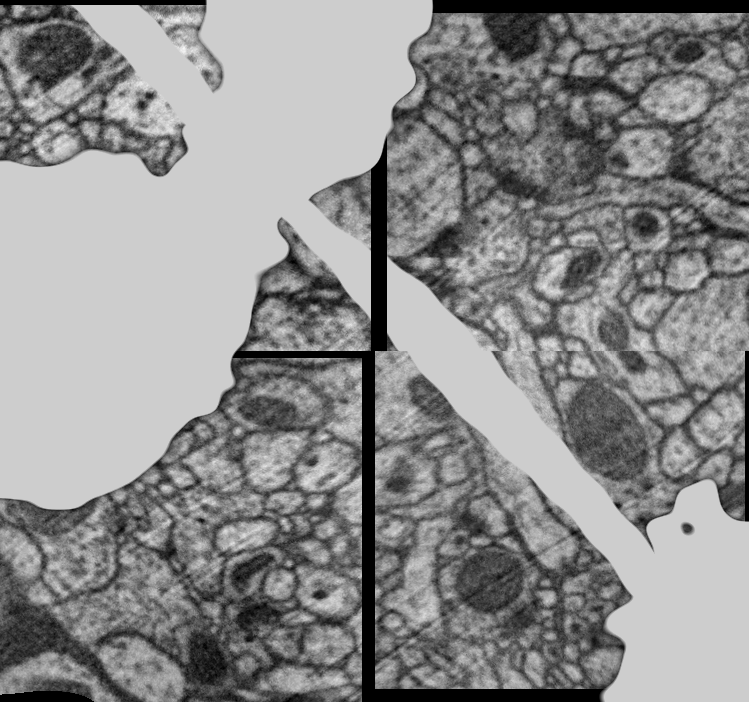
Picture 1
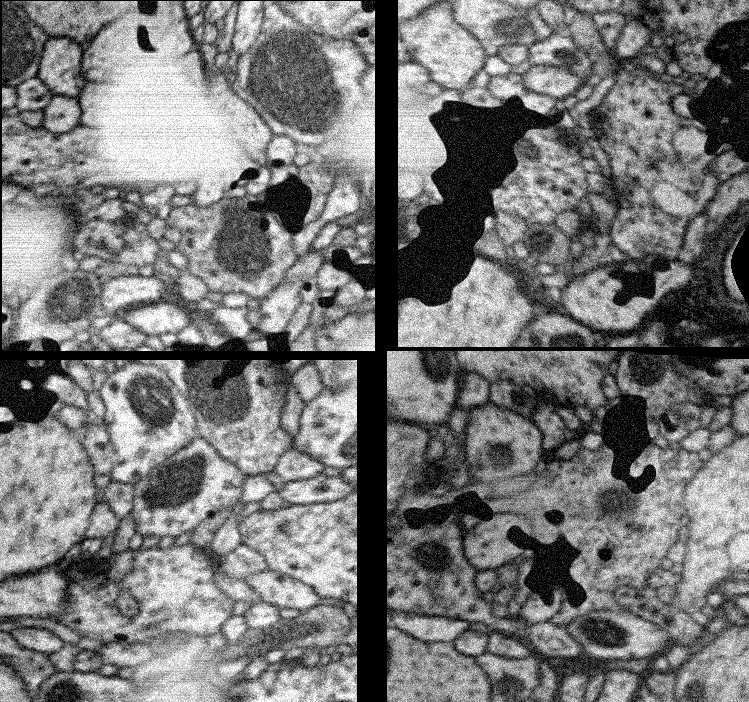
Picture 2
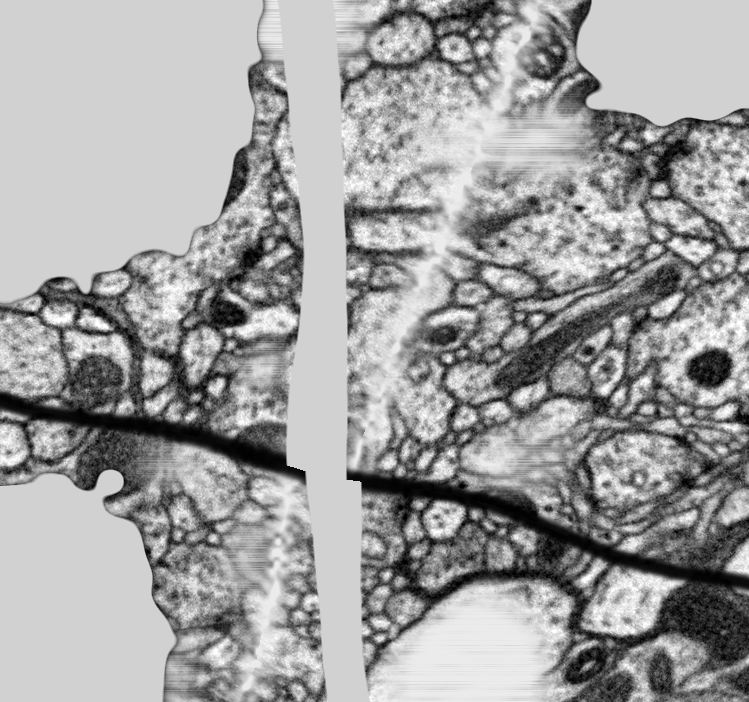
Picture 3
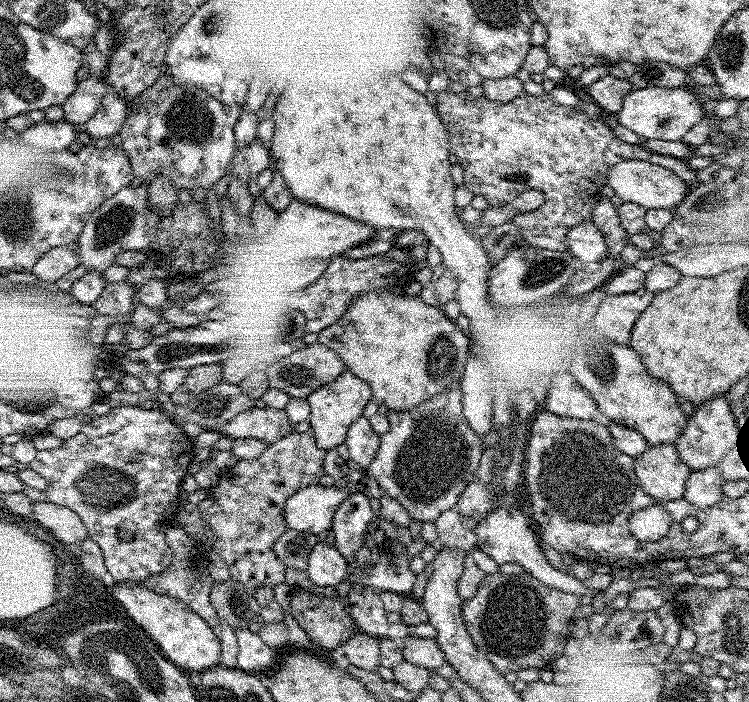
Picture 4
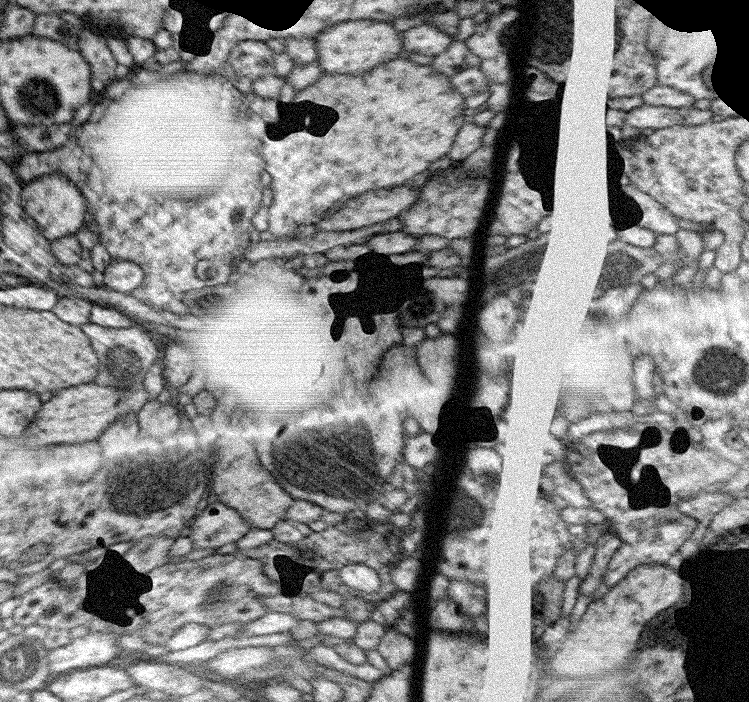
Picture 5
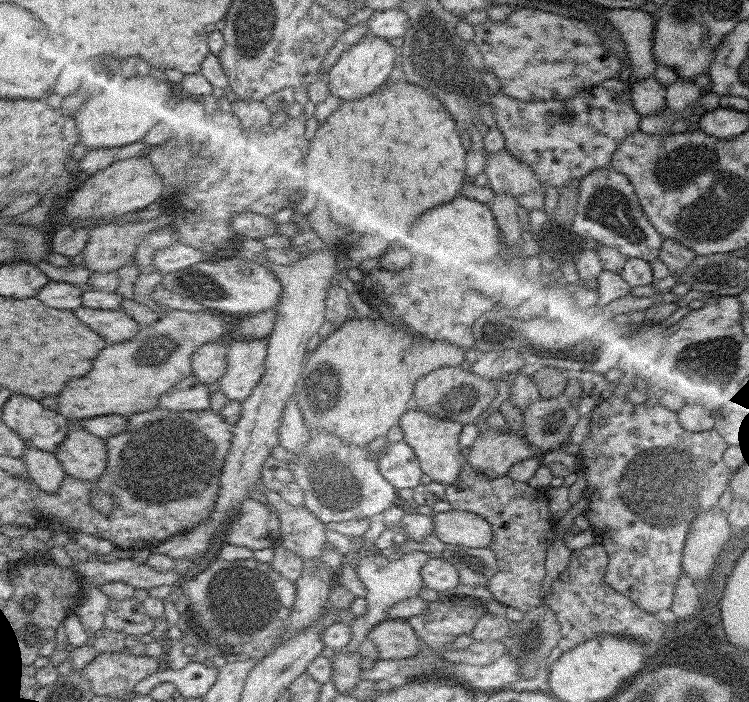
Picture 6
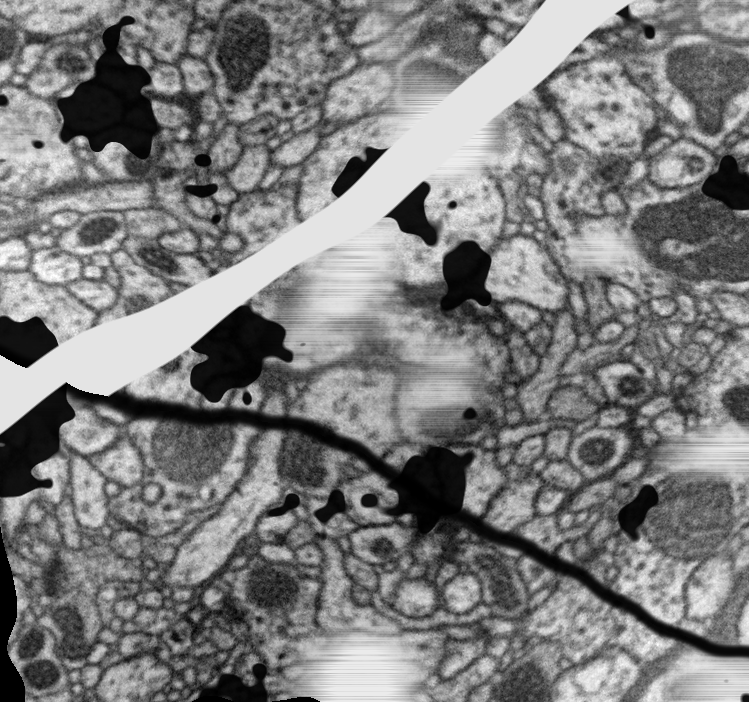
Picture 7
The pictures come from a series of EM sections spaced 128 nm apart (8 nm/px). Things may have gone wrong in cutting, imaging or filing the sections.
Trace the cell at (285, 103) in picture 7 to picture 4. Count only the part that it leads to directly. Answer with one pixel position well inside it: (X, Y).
(482, 18)

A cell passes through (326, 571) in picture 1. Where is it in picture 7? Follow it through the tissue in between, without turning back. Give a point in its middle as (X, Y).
(419, 597)

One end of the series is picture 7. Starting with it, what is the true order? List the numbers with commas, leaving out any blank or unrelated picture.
7, 1, 6, 4, 2, 5, 3

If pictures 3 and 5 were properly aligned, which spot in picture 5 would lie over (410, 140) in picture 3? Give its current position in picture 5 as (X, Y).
(365, 129)

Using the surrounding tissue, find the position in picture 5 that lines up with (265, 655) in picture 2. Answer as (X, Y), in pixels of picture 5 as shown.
(632, 282)

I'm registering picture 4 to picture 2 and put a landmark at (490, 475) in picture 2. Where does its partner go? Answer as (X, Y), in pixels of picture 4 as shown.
(680, 136)

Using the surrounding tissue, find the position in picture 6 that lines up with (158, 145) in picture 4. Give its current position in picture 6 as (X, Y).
(588, 137)

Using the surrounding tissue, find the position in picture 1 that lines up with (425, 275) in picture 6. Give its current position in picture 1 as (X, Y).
(319, 301)

